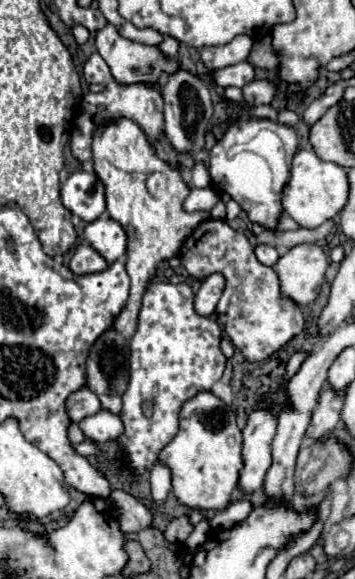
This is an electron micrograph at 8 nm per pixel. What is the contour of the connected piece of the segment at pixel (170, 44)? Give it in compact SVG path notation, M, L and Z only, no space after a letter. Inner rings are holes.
M165 36L163 38L163 42L157 46L167 58L173 58L173 56L177 56L177 52L179 52L179 42L175 40L175 38L171 38L171 36Z

